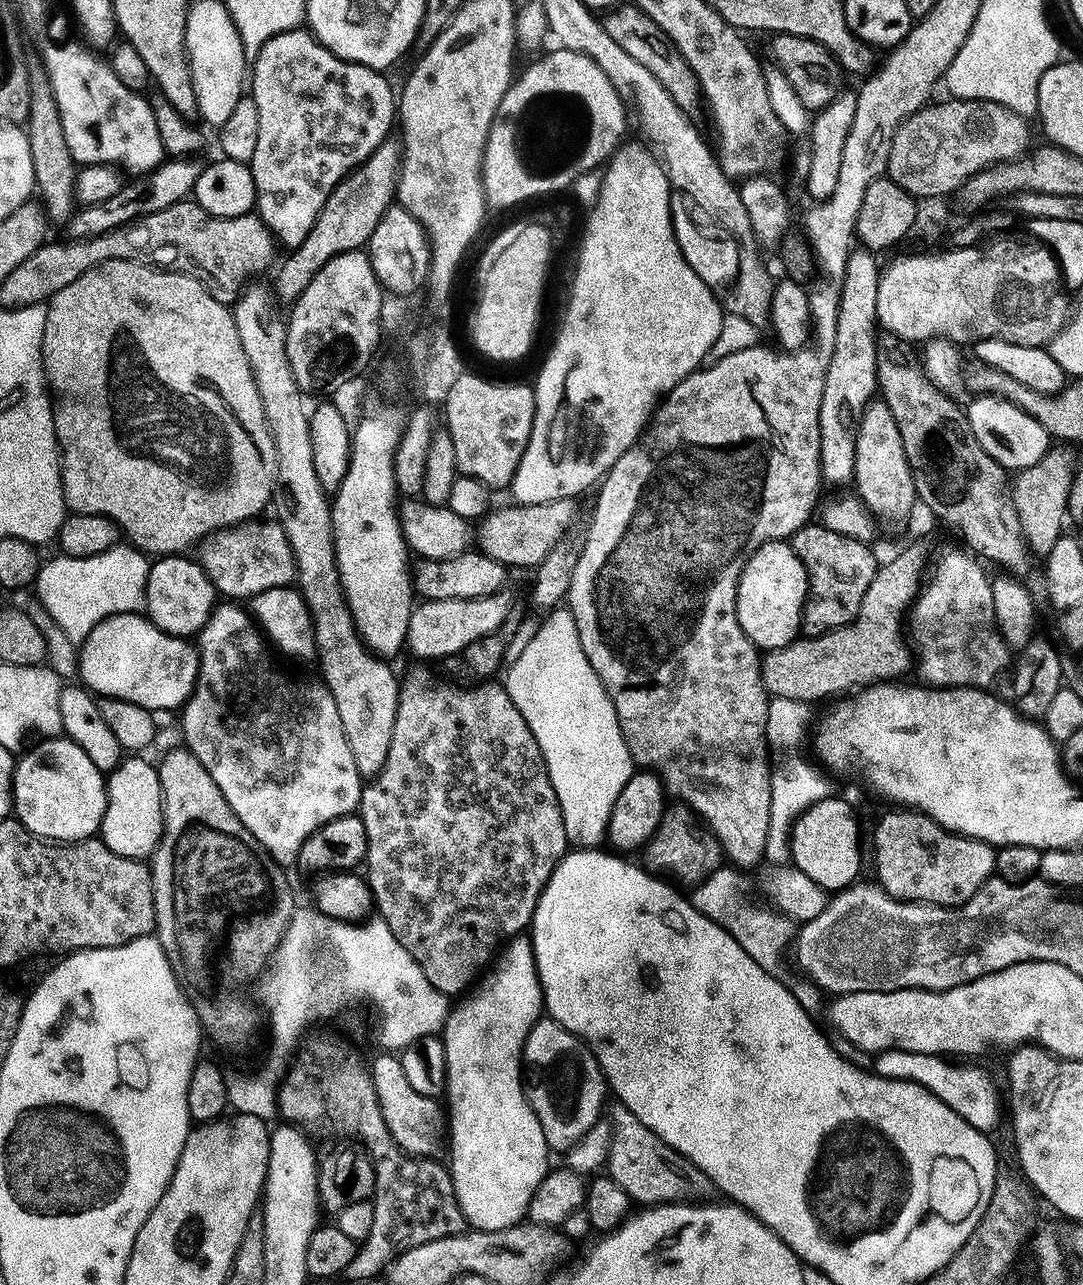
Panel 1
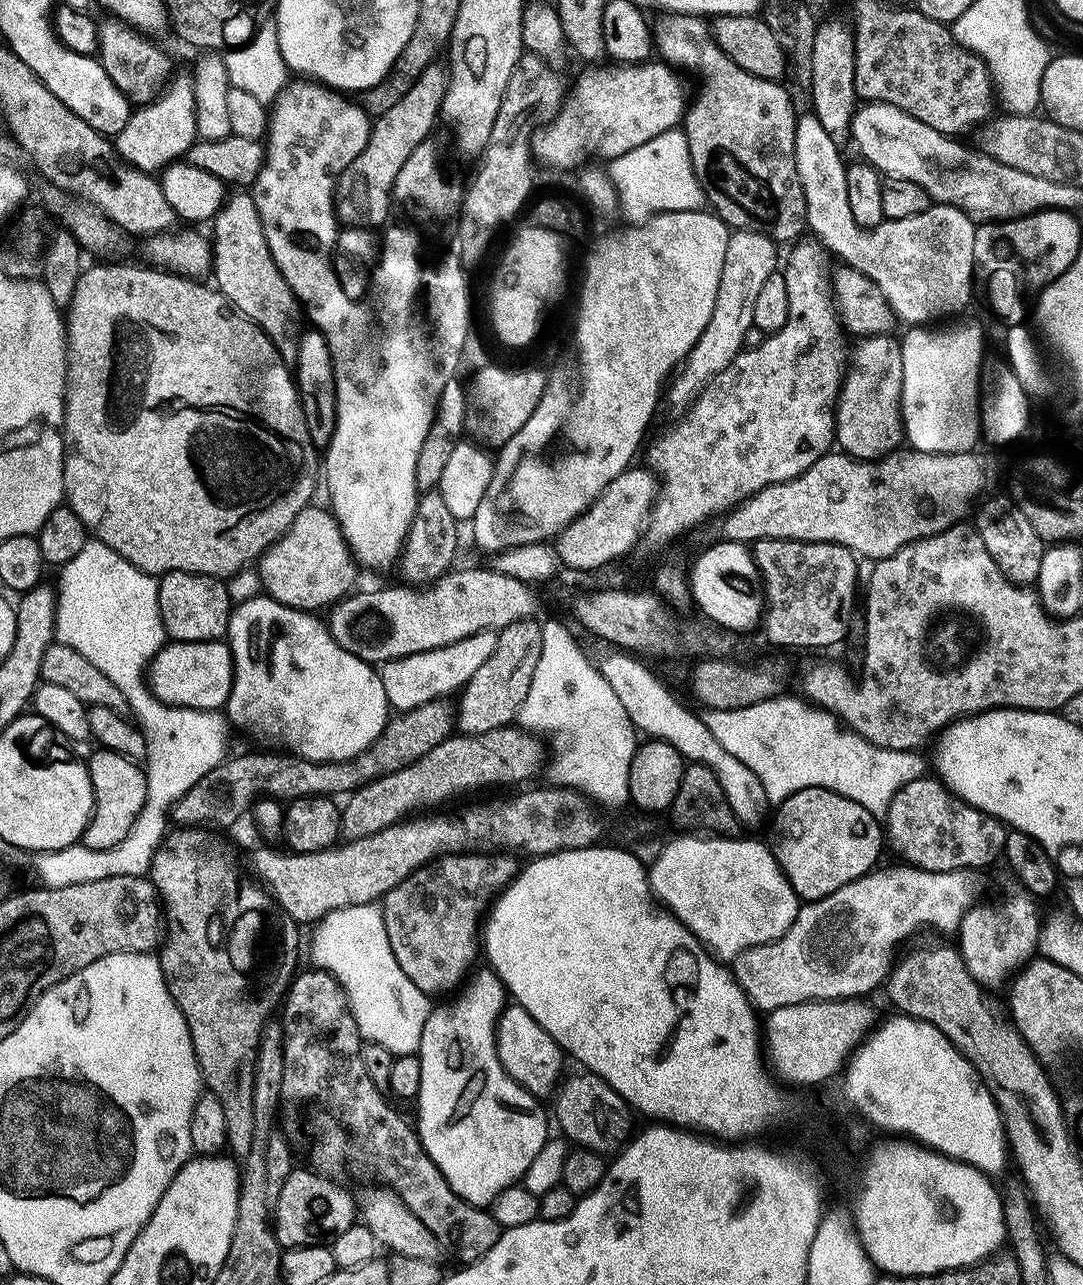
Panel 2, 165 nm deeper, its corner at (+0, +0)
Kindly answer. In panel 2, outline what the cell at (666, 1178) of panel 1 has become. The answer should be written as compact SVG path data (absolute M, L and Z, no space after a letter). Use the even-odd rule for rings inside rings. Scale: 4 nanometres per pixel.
M588 1072L583 1075L563 1077L558 1090L560 1113L554 1116L555 1123L556 1120L560 1123L561 1130L565 1132L563 1135L573 1145L589 1148L601 1154L619 1153L622 1145L634 1132L632 1130L633 1109L598 1074Z

